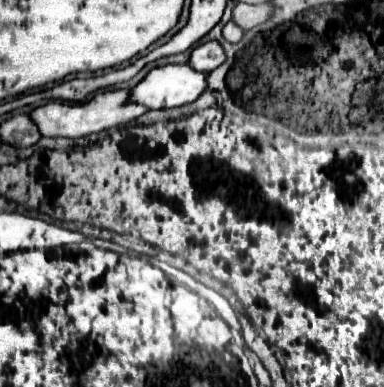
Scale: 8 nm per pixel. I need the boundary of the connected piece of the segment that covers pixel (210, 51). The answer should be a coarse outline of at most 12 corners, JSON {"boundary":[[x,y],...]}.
{"boundary":[[218,40],[194,48],[188,64],[212,72],[226,62]]}

